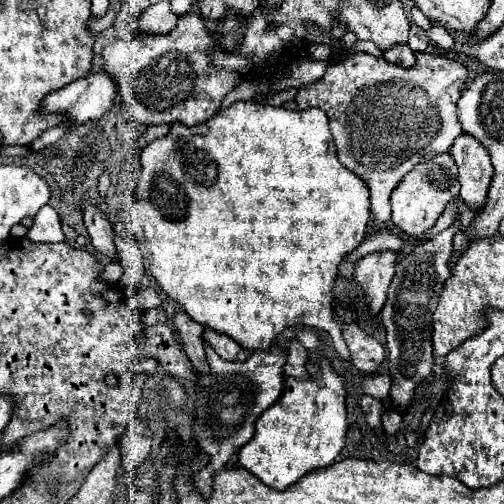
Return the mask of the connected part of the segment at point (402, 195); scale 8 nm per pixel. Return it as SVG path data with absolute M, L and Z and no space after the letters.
M448 152L434 156L428 162L418 164L416 168L412 168L402 178L402 182L392 192L392 198L390 198L390 202L392 202L392 224L400 232L404 232L408 238L422 236L424 232L428 232L436 224L436 220L444 212L446 204L458 196L458 190L460 190L458 168L456 168L456 162L452 160L452 156Z

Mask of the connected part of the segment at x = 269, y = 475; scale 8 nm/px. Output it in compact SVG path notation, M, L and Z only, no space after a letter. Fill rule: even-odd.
M320 360L318 364L308 362L308 368L318 368L316 372L310 372L310 380L296 380L296 378L286 378L284 384L284 394L280 400L270 406L258 420L256 420L256 434L254 438L240 450L238 454L238 466L252 472L256 478L260 478L264 484L272 488L288 488L294 482L298 482L302 476L306 476L312 470L330 466L334 458L340 454L348 430L346 422L346 390L344 390L344 378L338 376L330 362Z

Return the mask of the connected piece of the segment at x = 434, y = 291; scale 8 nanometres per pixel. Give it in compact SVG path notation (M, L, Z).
M456 216L456 220L444 232L430 240L422 240L404 260L396 264L396 274L388 288L388 298L380 318L386 328L388 370L392 376L390 398L400 406L406 406L412 400L414 386L420 380L432 376L432 314L438 306L444 282L450 278L448 264L452 258L452 238L460 228L460 216Z

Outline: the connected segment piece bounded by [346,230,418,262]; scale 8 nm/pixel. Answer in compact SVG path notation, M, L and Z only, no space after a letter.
M382 230L382 232L376 232L376 234L370 234L362 246L358 250L352 250L348 254L348 262L358 262L360 258L364 258L366 254L372 254L372 252L382 252L382 250L392 250L392 252L402 252L402 250L408 250L414 242L418 240L400 240L398 234L392 234L390 230Z

